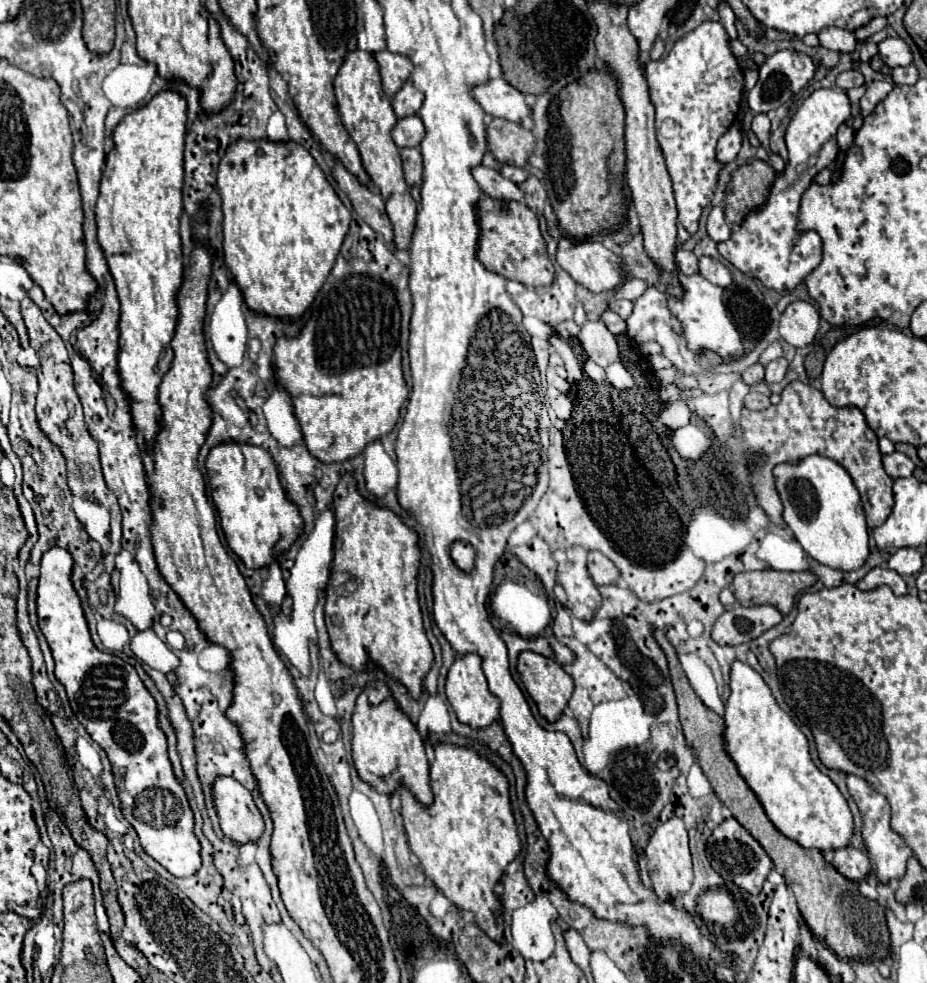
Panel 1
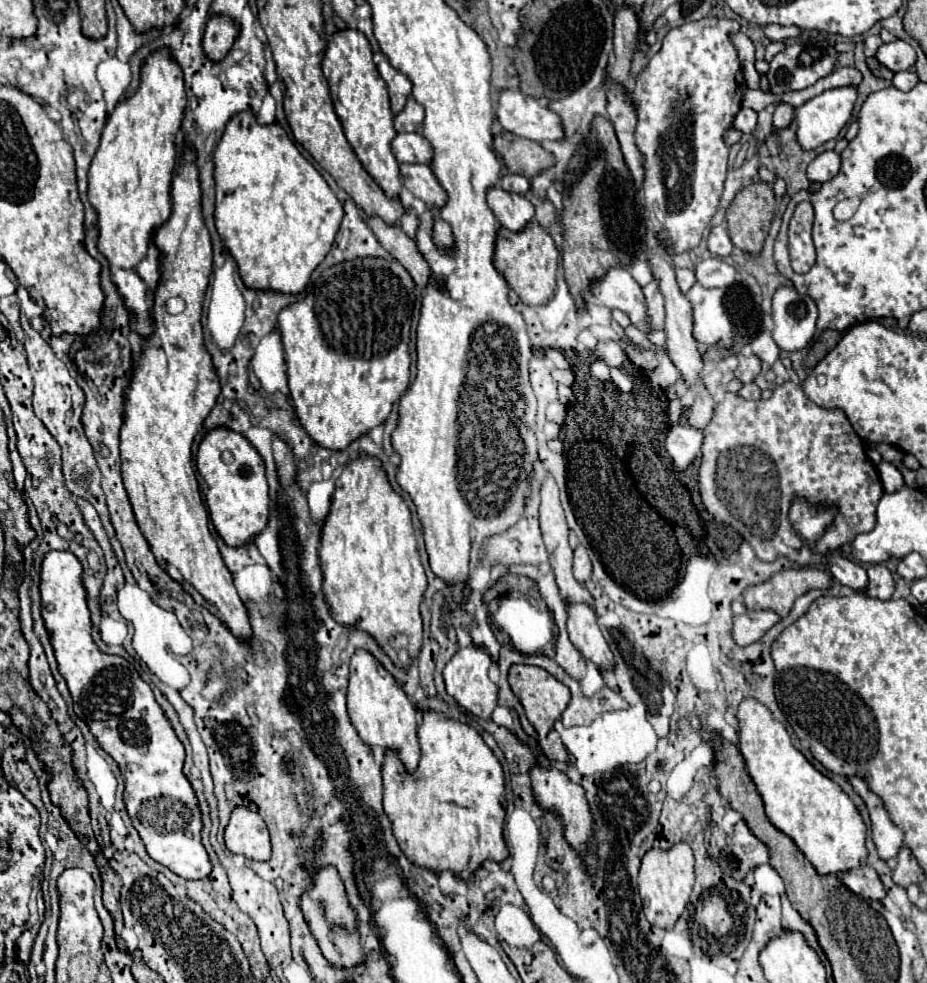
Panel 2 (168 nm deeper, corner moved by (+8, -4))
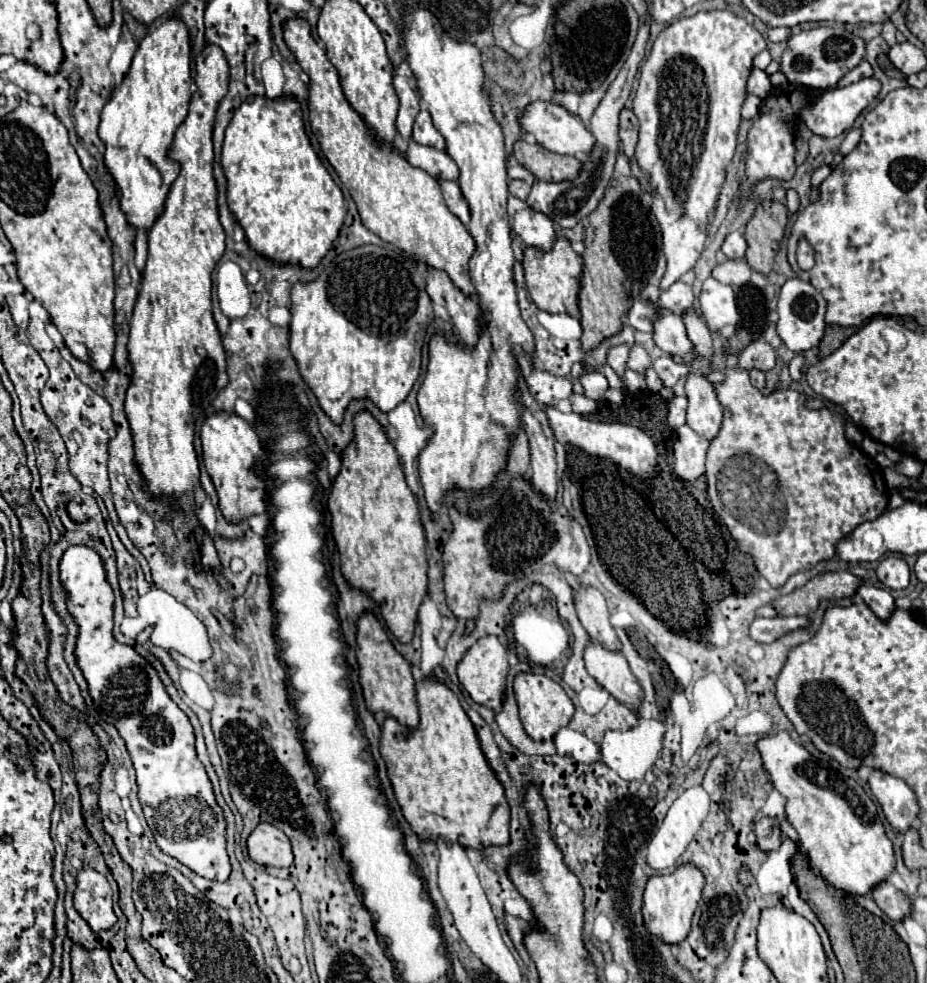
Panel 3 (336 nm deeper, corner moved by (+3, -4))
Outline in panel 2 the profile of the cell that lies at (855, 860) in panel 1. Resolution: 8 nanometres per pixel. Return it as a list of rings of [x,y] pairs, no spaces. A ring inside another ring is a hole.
[[[862,864],[862,866],[842,874],[842,880],[852,892],[856,892],[858,896],[862,896],[866,900],[884,900],[884,896],[886,896],[880,876],[868,864]]]

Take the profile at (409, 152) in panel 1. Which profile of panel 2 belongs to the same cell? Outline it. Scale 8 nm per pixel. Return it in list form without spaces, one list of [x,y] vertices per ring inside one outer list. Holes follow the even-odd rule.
[[[402,164],[400,172],[404,174],[404,186],[416,198],[420,198],[426,206],[440,210],[446,204],[448,196],[444,192],[444,188],[440,188],[440,182],[432,174],[430,166],[424,166],[424,164]]]

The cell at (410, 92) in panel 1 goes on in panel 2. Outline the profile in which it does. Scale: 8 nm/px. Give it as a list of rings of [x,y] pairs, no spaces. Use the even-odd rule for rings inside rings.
[[[408,100],[406,108],[394,118],[396,132],[420,132],[420,124],[424,122],[424,108],[416,100]]]

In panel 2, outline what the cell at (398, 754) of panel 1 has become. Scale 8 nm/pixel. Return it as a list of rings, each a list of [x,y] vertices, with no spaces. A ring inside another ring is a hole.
[[[356,650],[350,662],[348,714],[360,738],[370,748],[382,746],[384,750],[394,750],[408,772],[412,772],[418,766],[420,746],[416,736],[416,708],[404,692],[402,684],[368,650]]]

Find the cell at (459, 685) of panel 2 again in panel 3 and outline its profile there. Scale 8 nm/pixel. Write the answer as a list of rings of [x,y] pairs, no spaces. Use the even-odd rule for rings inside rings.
[[[485,636],[477,640],[459,660],[457,664],[457,676],[463,686],[463,690],[473,698],[473,702],[491,708],[495,714],[501,712],[503,704],[503,690],[505,690],[505,676],[507,676],[509,664],[507,664],[507,650],[495,636]]]

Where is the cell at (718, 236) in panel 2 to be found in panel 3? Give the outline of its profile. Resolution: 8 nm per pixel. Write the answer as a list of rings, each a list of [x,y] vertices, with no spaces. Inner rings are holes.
[[[741,232],[727,234],[727,238],[721,244],[721,252],[727,258],[743,258],[745,256],[745,248],[747,248],[747,242],[745,242],[745,238],[743,238]]]

